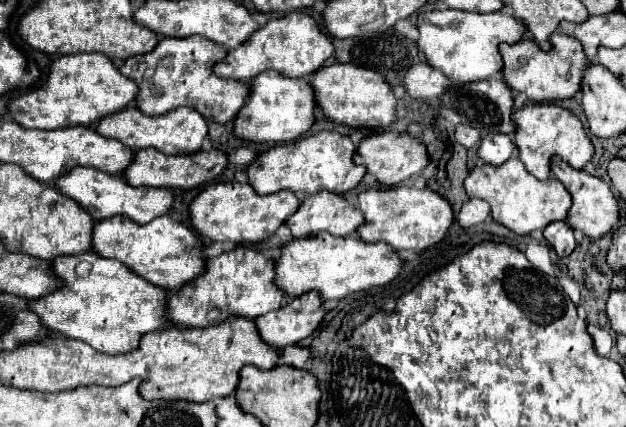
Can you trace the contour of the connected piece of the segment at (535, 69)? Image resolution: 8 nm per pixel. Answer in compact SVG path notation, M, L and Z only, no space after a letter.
M556 31L556 33L552 33L550 43L552 43L550 51L542 51L532 39L522 39L514 45L502 43L498 47L500 55L504 59L504 67L500 71L502 79L506 81L506 85L512 91L524 93L528 97L528 101L534 101L534 103L546 103L546 101L554 101L554 99L570 99L580 89L582 71L588 65L578 41Z

